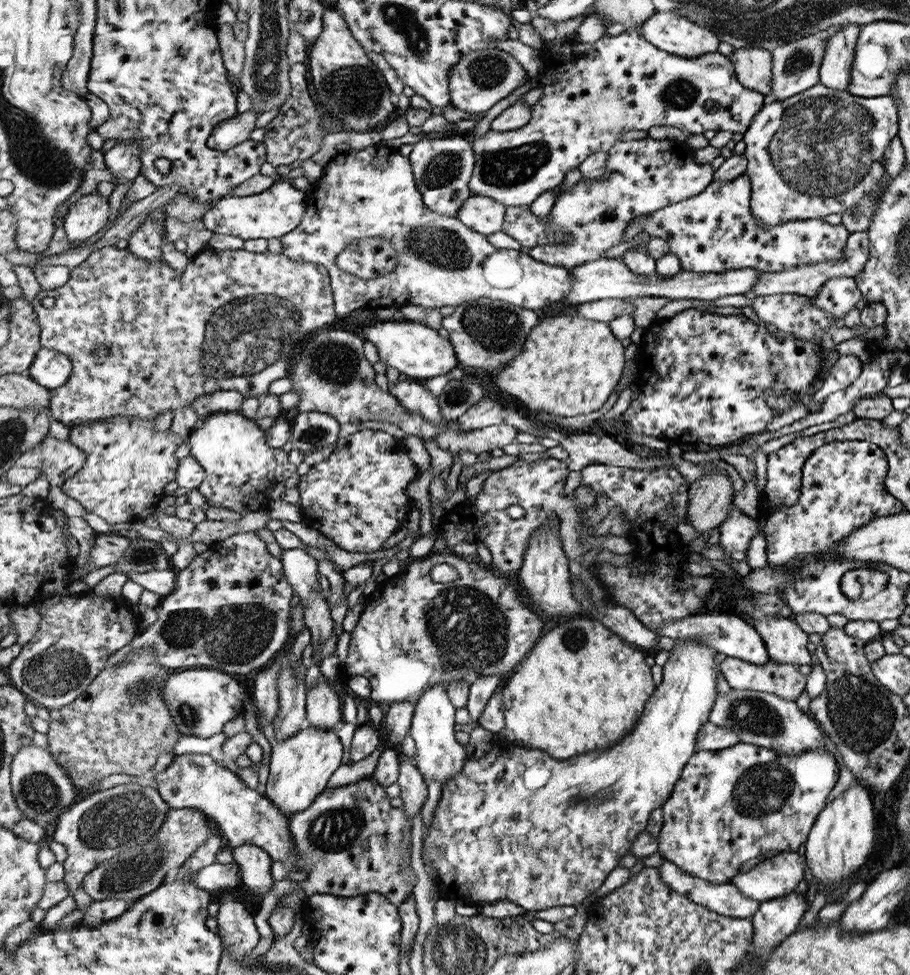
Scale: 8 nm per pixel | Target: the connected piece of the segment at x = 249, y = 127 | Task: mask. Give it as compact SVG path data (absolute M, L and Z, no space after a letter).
M248 111L224 120L208 137L207 147L218 151L234 149L237 144L250 139L250 133L256 128L254 123L262 114Z

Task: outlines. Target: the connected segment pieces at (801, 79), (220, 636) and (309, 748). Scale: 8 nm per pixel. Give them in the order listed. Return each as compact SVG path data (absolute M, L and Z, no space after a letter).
M828 29L828 36L820 36L814 33L813 35L800 38L790 44L776 48L772 51L772 60L774 61L773 71L773 94L770 94L769 101L781 101L796 96L799 92L804 92L810 87L815 87L820 83L819 68L823 64L824 53L827 52L826 43L830 39L834 29Z
M244 532L228 537L226 540L208 545L205 552L200 553L188 568L178 571L176 591L165 598L160 606L159 621L140 633L128 646L127 651L139 651L142 647L148 645L154 647L159 652L161 665L171 668L173 671L186 669L214 668L220 672L234 674L248 674L253 669L259 670L266 666L285 648L288 637L291 632L291 620L289 616L292 612L292 604L296 604L295 588L292 588L291 582L288 580L287 573L284 572L284 563L281 558L272 556L268 548L267 541L263 537L258 536L255 532Z
M265 722L263 734L272 747L265 797L287 816L307 810L328 787L327 782L342 764L344 746L337 732L310 726L286 741L276 741L273 722Z

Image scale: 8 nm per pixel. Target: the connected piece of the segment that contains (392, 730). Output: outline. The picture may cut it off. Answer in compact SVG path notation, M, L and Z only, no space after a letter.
M404 701L387 706L383 725L387 746L398 746L410 733L414 705L414 703Z

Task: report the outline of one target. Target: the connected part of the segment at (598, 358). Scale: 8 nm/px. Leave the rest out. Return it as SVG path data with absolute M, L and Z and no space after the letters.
M566 313L542 317L526 337L522 352L502 372L489 380L493 386L508 396L520 399L530 410L544 410L554 416L580 416L598 410L614 392L624 370L624 346L611 331L608 322L588 320L580 315Z

